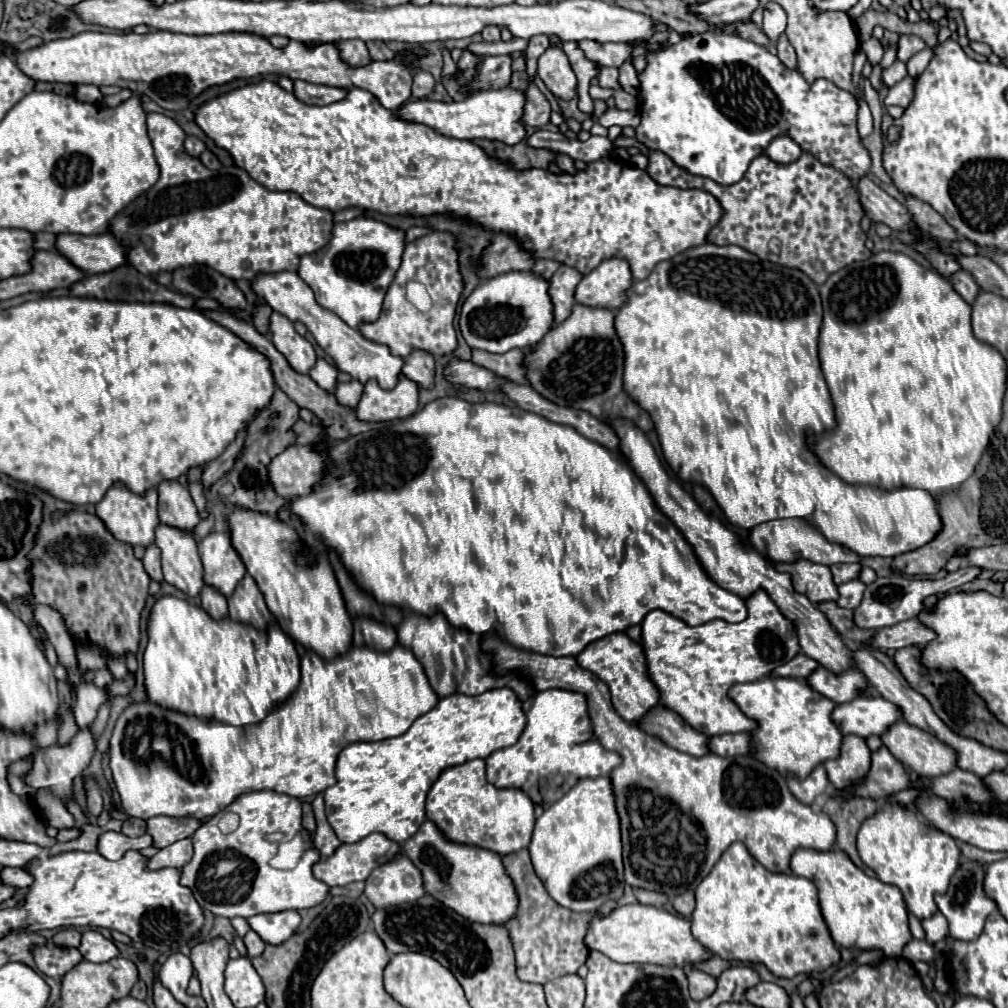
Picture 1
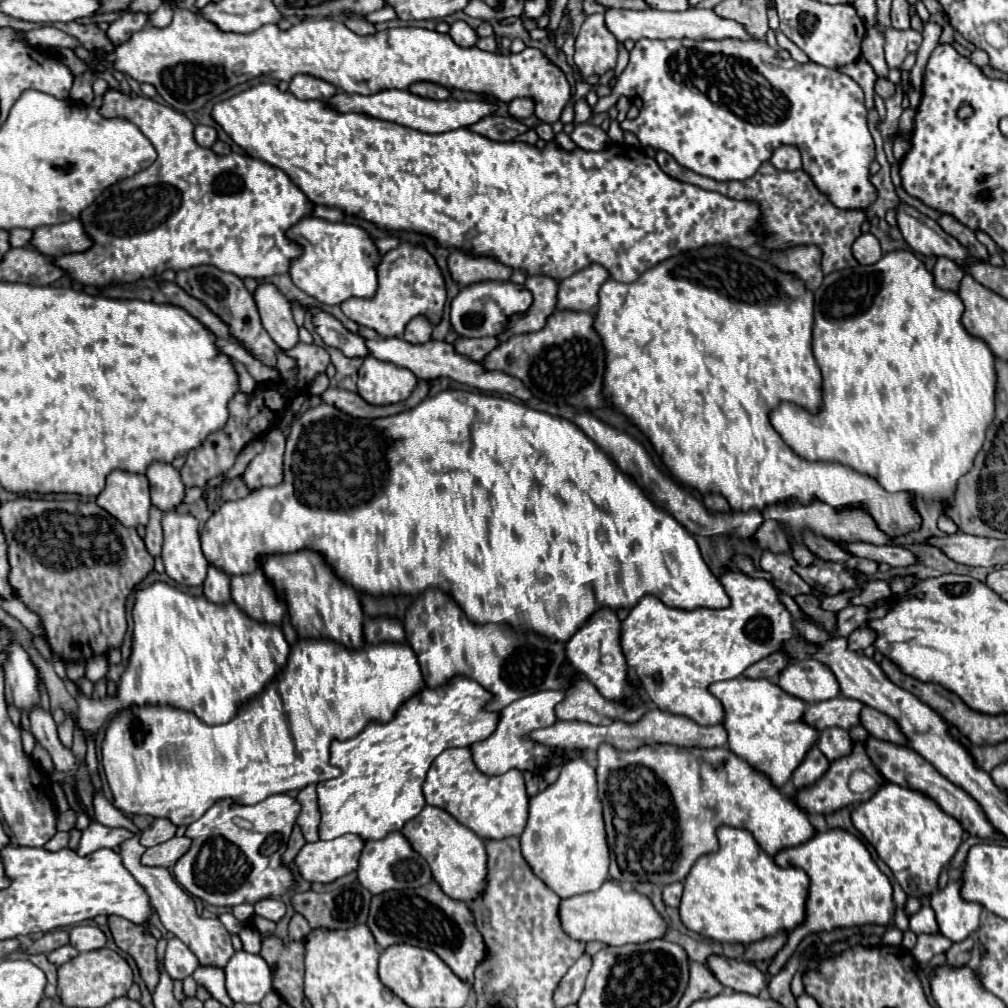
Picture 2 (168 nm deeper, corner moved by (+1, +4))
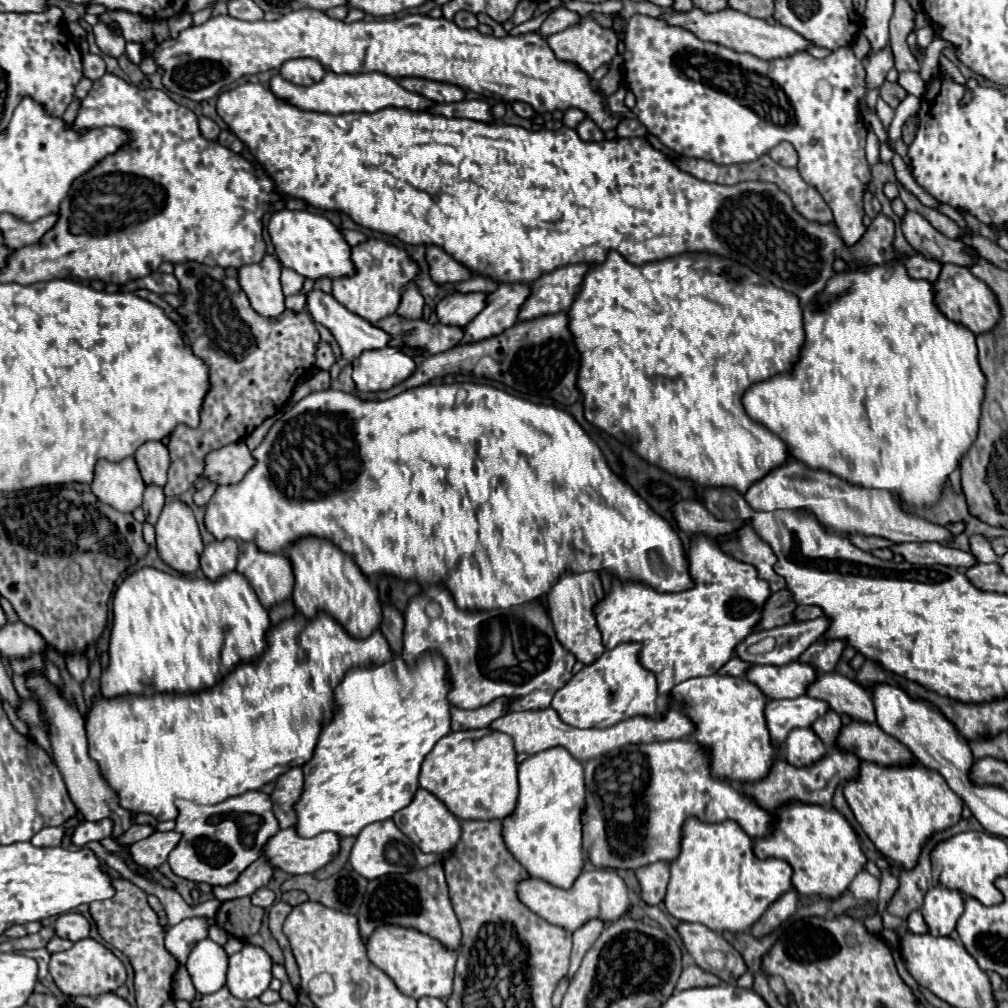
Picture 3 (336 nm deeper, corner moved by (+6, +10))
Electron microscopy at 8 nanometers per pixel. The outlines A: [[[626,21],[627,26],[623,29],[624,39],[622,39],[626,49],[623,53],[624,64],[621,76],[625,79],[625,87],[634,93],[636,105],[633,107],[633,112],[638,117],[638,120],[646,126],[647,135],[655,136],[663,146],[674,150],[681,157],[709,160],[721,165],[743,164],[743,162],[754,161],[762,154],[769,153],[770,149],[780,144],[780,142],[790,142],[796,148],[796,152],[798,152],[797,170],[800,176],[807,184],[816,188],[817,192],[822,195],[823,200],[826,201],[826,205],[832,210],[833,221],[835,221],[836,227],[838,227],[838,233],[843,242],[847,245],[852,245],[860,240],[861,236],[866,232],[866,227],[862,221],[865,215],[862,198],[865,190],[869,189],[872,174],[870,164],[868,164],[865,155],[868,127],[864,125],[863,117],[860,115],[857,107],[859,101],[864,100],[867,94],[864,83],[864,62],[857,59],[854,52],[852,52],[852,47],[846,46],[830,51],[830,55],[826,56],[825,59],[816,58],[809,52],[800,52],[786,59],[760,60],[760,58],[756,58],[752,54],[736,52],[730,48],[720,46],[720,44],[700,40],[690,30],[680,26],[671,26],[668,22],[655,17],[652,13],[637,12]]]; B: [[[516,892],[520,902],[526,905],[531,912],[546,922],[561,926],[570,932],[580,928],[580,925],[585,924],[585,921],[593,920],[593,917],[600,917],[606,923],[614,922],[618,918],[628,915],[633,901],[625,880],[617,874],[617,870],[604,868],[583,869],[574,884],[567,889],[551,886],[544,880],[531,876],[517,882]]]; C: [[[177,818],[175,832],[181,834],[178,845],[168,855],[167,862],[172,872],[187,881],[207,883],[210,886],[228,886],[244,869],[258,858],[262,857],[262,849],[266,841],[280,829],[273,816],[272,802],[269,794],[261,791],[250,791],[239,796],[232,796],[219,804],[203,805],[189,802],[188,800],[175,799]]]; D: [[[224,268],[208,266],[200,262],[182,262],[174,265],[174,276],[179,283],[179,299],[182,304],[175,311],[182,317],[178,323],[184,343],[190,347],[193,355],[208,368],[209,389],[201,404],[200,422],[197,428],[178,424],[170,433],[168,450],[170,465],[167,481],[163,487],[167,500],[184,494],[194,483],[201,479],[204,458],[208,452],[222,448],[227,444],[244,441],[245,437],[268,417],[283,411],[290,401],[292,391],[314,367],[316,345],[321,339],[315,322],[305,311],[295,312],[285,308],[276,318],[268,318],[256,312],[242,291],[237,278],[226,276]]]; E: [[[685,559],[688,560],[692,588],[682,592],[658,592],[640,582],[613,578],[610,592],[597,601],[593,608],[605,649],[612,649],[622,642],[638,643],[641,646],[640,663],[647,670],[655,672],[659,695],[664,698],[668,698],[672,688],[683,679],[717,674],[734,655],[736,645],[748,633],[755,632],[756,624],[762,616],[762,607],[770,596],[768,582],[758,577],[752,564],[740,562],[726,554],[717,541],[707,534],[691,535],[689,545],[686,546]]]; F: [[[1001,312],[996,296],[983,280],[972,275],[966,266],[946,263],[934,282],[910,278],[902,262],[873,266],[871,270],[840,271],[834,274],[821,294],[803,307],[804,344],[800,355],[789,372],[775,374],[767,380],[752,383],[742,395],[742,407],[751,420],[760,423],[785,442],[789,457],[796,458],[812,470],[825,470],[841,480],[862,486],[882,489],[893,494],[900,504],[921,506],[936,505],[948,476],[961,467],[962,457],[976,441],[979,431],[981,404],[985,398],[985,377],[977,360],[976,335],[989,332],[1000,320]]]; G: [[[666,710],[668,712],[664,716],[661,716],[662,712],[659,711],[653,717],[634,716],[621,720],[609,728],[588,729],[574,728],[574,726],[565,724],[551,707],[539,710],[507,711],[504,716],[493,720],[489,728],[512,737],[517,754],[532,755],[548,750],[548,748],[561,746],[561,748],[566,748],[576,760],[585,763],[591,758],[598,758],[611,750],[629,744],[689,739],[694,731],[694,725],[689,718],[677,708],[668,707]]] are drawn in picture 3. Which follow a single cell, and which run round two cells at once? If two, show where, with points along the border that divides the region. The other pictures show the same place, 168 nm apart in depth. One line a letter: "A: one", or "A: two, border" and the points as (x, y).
A: one
B: one
C: one
D: one
E: one
F: two, border (931, 283), (935, 305), (948, 318), (960, 322), (975, 335)
G: one

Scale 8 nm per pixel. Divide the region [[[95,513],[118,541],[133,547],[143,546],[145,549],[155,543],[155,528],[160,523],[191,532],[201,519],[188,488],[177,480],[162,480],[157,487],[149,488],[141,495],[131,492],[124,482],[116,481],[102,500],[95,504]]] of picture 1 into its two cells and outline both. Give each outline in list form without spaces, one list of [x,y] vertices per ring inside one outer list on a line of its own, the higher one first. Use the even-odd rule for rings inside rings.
[[[162,480],[157,484],[157,491],[157,514],[161,524],[193,531],[201,518],[188,488],[177,480]]]
[[[116,481],[106,491],[102,500],[95,504],[95,513],[118,541],[126,542],[133,547],[143,546],[146,549],[147,546],[155,543],[155,528],[161,523],[157,514],[157,502],[157,487],[149,488],[144,494],[139,495],[131,492],[124,482]]]

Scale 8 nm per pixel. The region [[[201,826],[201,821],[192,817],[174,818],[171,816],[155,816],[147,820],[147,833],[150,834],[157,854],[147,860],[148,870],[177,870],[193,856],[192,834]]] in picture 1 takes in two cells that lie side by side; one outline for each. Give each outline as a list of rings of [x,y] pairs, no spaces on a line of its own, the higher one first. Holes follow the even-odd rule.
[[[155,816],[147,820],[147,833],[154,848],[162,849],[183,838],[191,838],[200,826],[201,821],[192,817]]]
[[[183,838],[166,846],[166,848],[159,849],[157,854],[147,860],[146,866],[148,870],[163,870],[163,868],[176,868],[177,870],[190,860],[193,856],[193,842],[191,838]]]

